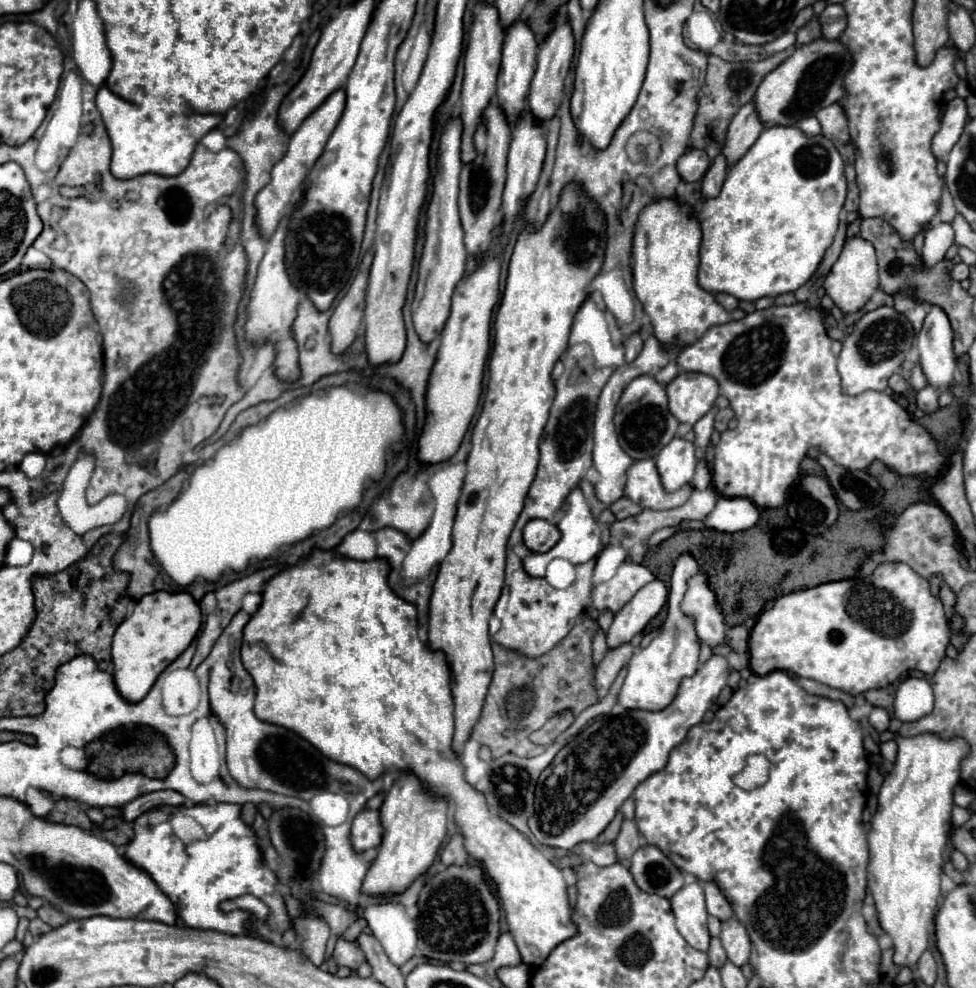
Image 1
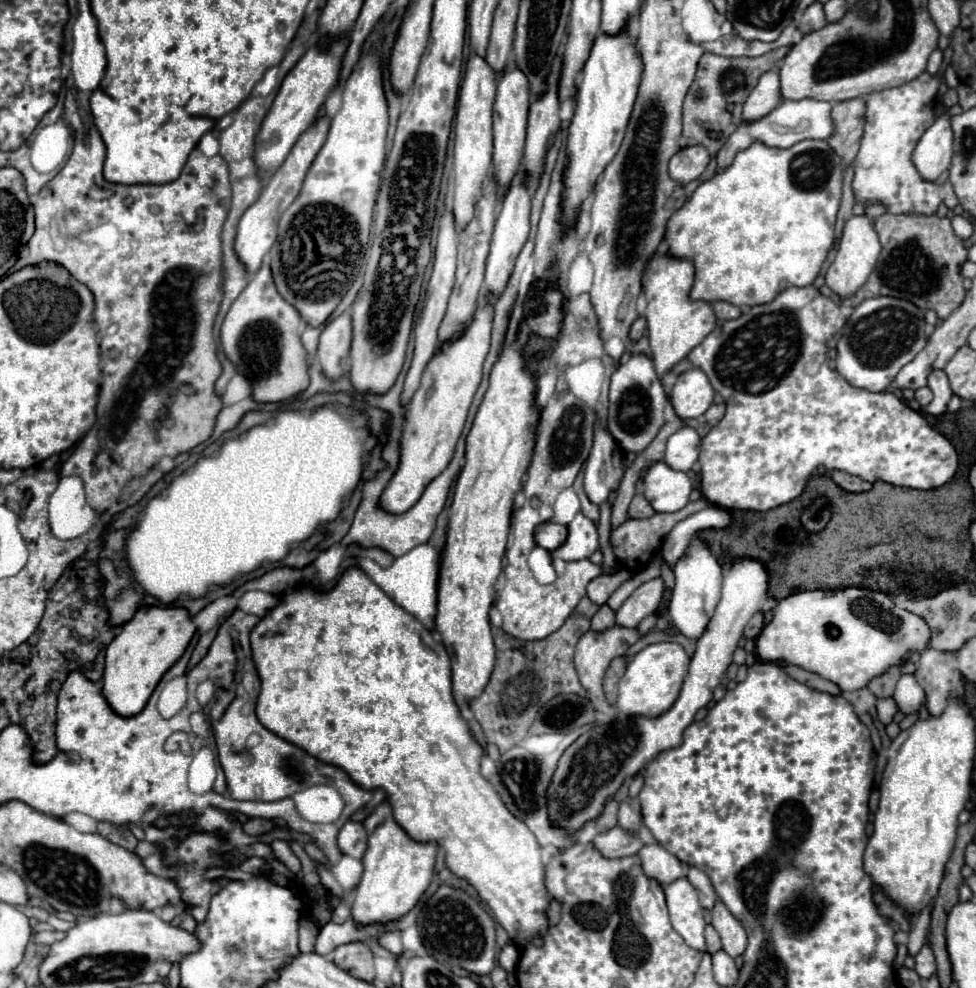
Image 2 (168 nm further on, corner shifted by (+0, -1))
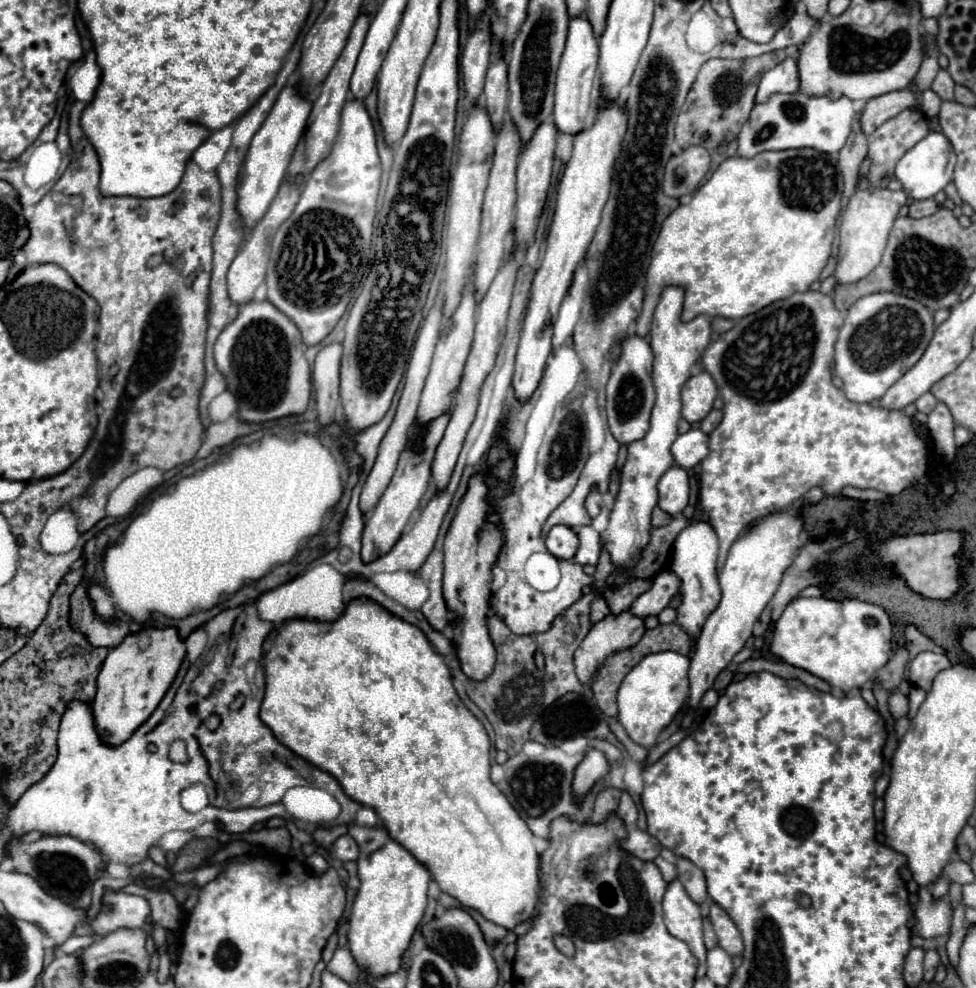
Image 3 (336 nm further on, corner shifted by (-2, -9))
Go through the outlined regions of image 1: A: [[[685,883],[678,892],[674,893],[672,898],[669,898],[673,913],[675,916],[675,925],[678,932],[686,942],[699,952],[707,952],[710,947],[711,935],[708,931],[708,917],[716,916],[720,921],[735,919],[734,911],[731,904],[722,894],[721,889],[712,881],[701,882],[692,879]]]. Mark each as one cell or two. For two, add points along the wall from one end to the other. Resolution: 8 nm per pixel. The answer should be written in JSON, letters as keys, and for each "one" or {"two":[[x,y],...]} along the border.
{"A":{"two":[[702,882],[705,907],[708,915]]}}

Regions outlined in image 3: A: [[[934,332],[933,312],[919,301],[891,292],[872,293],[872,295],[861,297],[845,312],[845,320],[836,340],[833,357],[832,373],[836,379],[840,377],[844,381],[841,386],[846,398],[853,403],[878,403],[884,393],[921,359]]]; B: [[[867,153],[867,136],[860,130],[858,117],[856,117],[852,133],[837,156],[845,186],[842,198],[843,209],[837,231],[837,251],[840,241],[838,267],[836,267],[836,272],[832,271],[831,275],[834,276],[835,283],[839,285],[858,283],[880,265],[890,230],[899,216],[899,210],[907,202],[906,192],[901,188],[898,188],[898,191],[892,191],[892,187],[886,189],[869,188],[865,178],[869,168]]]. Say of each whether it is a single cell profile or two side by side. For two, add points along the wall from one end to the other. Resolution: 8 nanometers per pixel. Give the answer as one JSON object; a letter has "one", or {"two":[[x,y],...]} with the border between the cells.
{"A":"one","B":{"two":[[866,157],[860,165],[860,178],[857,188],[844,207]]}}

